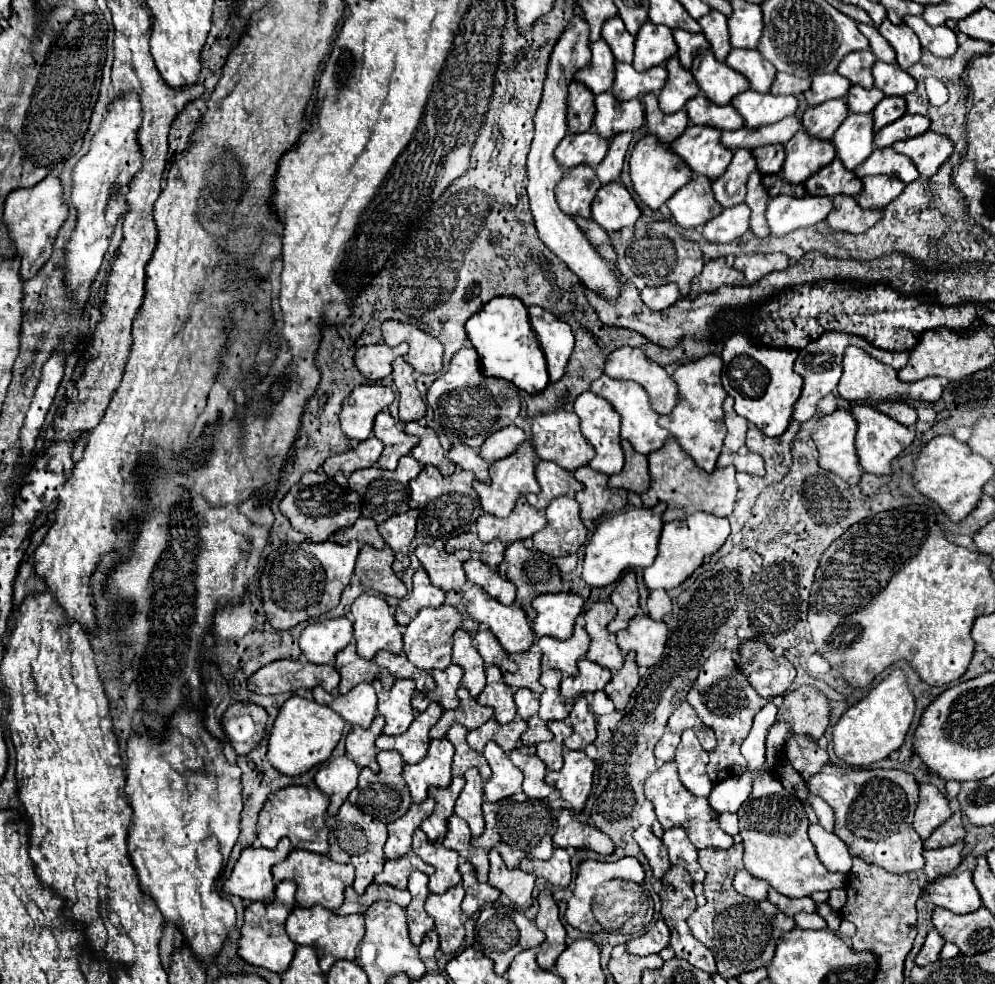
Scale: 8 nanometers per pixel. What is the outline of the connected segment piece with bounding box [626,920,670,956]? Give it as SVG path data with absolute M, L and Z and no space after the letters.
M658 920L646 934L640 938L634 938L626 944L626 950L630 954L638 956L648 956L648 954L658 954L662 948L666 948L670 942L670 930L664 924L664 920Z

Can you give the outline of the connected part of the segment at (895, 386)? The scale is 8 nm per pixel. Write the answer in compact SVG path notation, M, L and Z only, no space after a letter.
M848 346L844 352L844 374L838 384L838 394L850 402L870 402L870 400L918 400L918 402L936 402L942 396L940 378L930 376L916 382L900 382L894 368L872 358L858 346Z

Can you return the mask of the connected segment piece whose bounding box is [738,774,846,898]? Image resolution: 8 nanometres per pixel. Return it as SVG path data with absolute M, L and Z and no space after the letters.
M758 774L752 782L748 800L738 808L740 836L744 842L744 868L762 880L768 880L772 888L790 898L810 896L816 890L830 892L846 886L846 874L828 872L816 856L816 848L808 838L808 818L802 802L784 790L778 778Z

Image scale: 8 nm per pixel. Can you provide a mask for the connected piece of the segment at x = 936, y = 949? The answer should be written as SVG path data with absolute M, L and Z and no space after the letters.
M930 930L920 954L916 956L916 964L926 966L926 964L932 964L934 960L938 960L942 946L944 946L944 938L938 934L938 930Z

